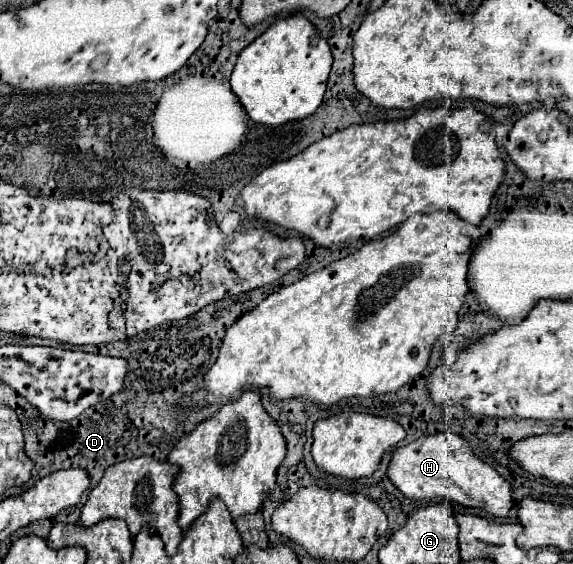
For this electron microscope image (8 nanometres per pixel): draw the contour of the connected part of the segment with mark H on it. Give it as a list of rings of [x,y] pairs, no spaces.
[[[450,430],[420,436],[418,440],[396,448],[390,454],[388,476],[396,488],[412,500],[450,500],[496,518],[506,518],[512,508],[510,484],[492,466],[474,456],[466,438]]]

